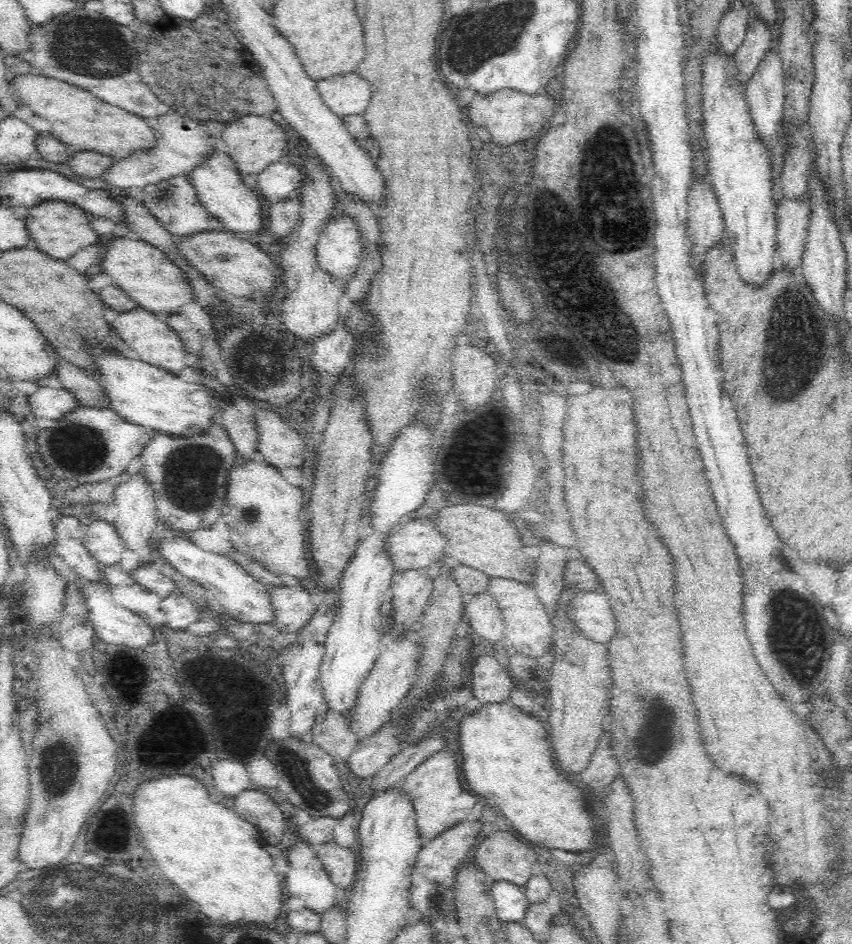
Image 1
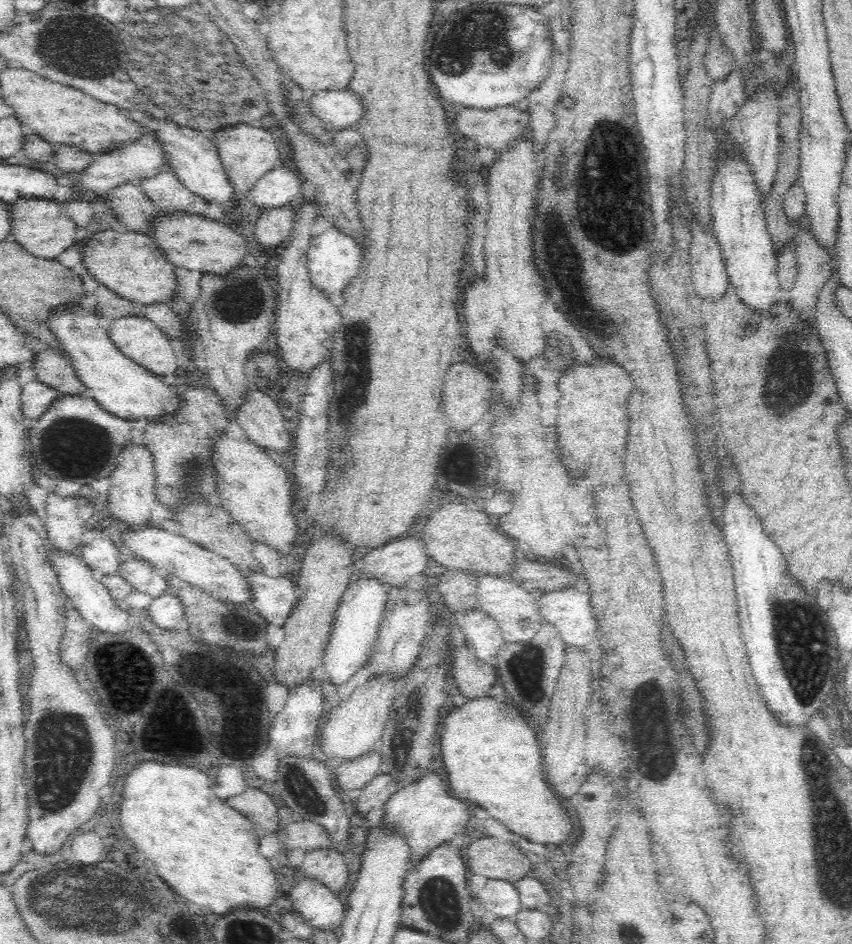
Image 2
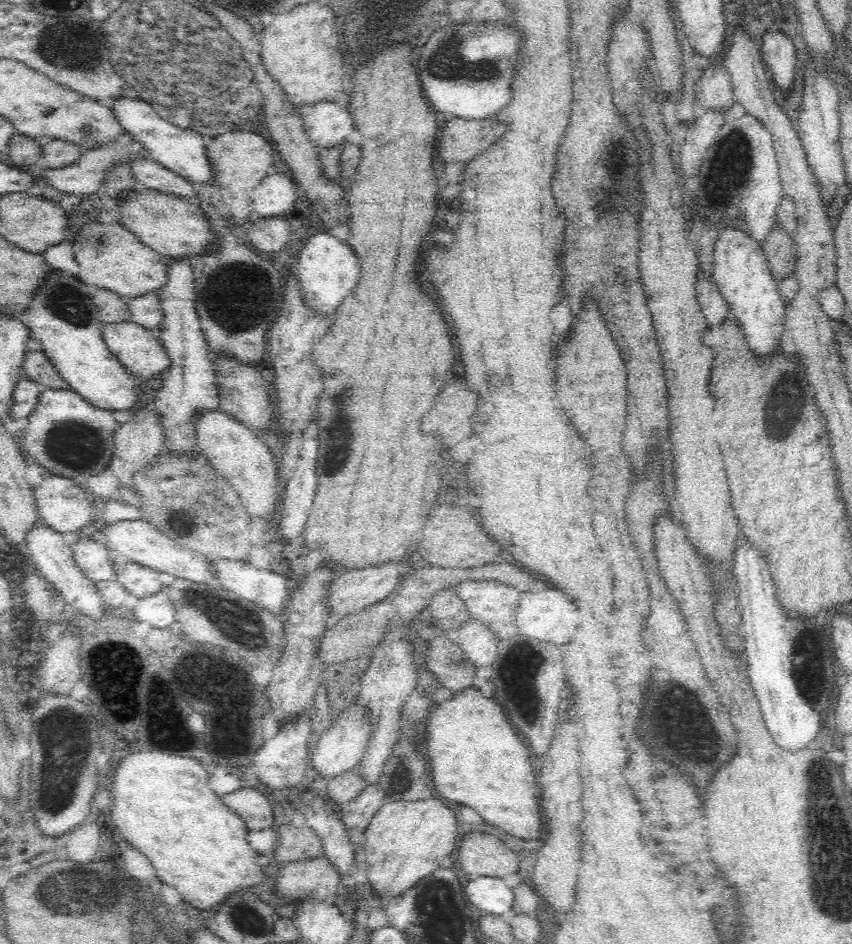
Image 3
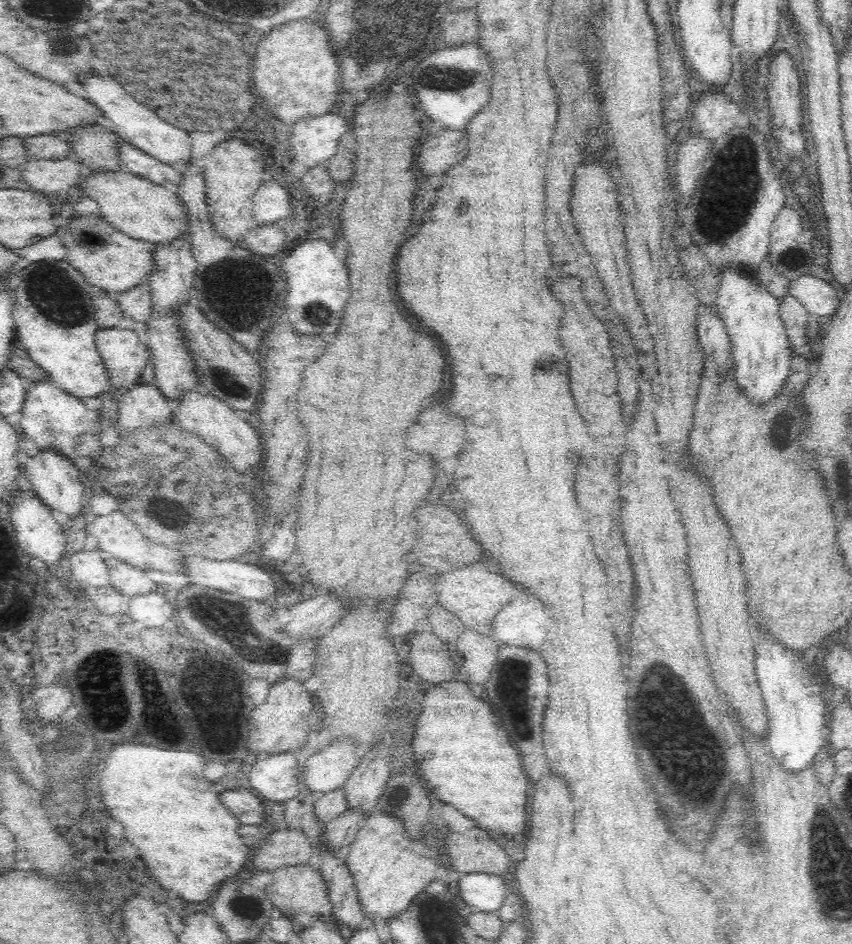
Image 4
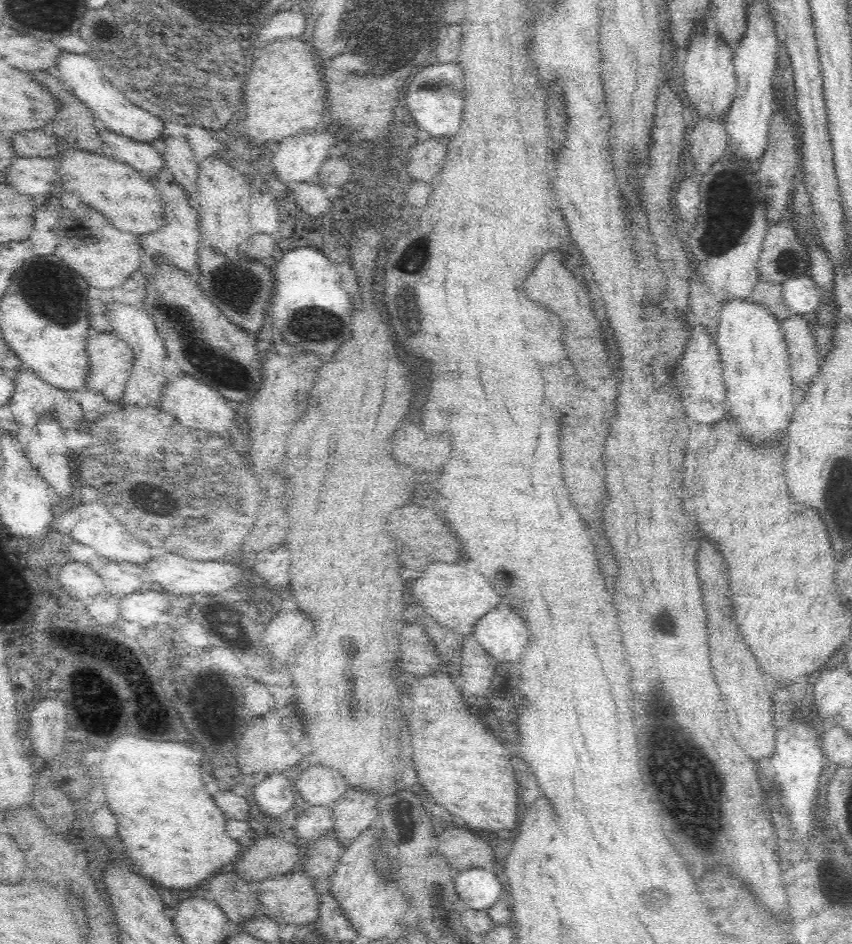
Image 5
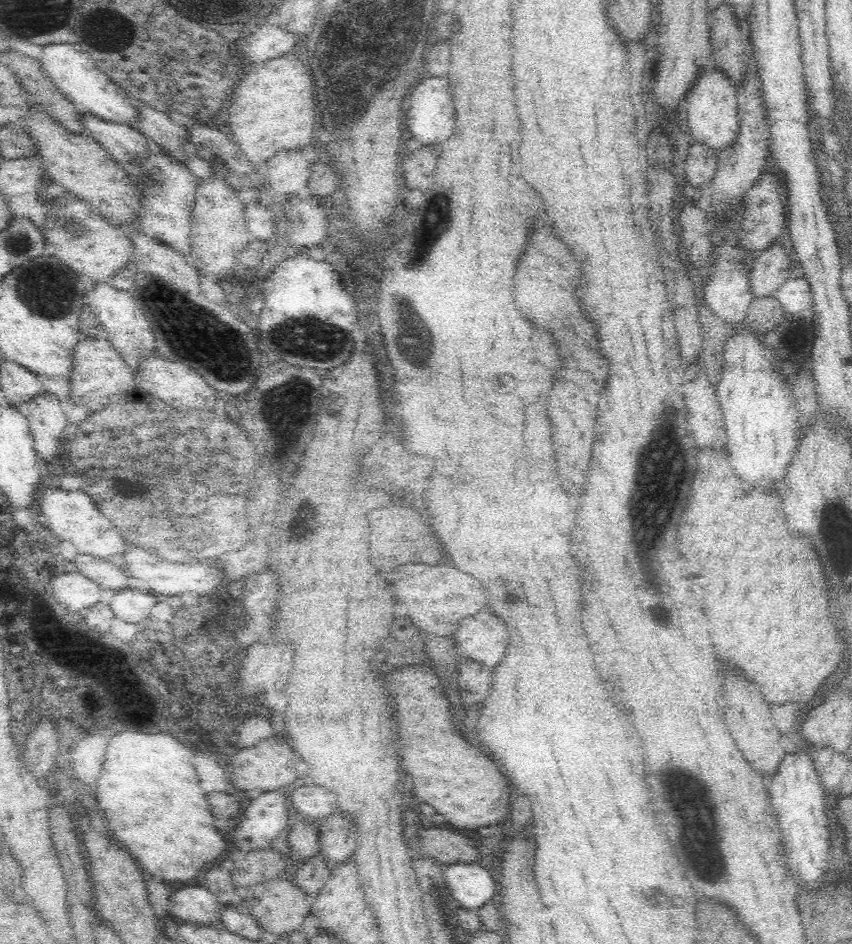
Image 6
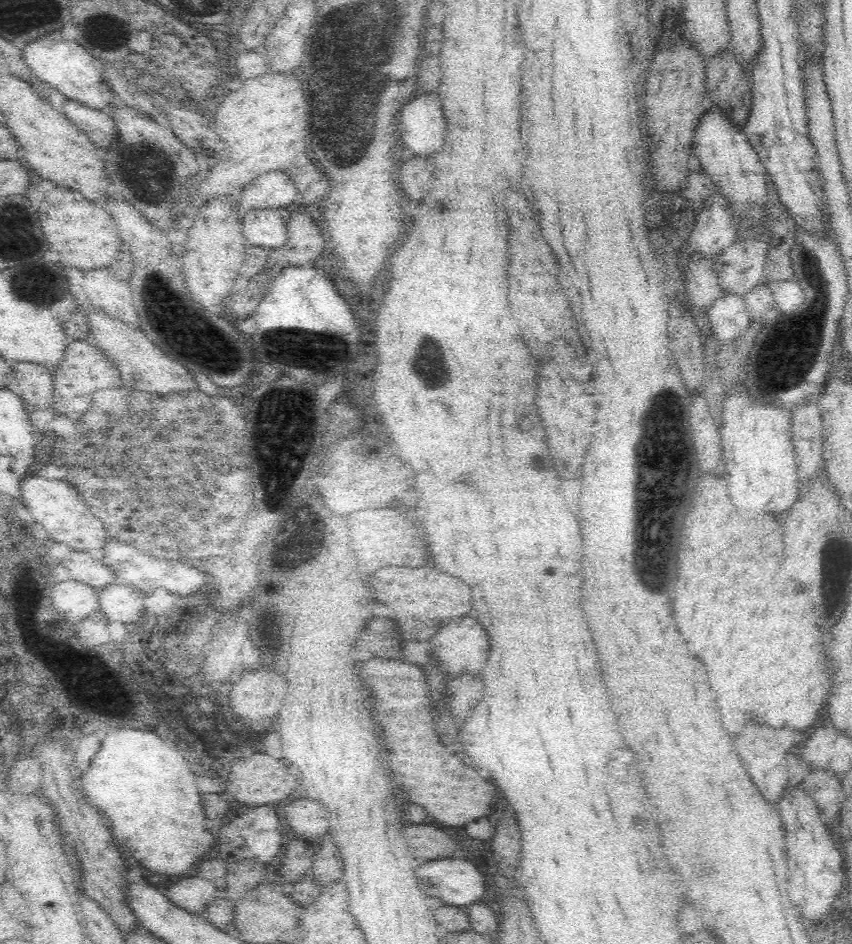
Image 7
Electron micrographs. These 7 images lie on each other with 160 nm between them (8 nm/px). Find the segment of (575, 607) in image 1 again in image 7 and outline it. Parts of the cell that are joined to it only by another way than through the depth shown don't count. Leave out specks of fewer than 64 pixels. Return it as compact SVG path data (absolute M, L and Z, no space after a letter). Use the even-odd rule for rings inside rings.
M470 616L458 618L448 622L444 628L438 630L432 640L428 640L428 646L432 650L432 656L436 658L436 664L440 668L440 673L446 674L446 680L450 680L458 674L476 674L482 670L482 664L488 658L488 636L484 628Z

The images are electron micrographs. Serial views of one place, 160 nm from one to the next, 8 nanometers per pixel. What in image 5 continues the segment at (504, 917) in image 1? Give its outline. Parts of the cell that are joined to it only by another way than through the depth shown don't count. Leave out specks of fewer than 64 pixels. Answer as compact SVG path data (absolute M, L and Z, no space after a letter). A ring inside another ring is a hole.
M482 867L458 871L454 888L456 898L463 900L469 909L478 911L487 911L504 894L498 878Z

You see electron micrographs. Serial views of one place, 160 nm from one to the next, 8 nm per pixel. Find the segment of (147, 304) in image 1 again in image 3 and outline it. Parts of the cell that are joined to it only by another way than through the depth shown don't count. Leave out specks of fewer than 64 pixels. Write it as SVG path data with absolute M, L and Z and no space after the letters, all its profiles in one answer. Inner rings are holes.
M103 218L84 224L74 233L70 246L80 266L77 276L92 290L105 289L127 299L154 292L167 284L165 257L142 244L120 223Z

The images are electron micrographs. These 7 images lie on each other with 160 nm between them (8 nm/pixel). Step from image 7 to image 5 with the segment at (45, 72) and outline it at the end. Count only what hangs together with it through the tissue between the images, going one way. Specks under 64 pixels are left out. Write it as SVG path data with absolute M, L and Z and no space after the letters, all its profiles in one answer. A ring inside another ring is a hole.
M61 51L56 66L53 67L53 74L58 80L66 82L70 86L72 94L92 113L93 123L98 130L107 128L116 134L127 136L134 141L158 144L158 139L164 134L164 125L158 117L151 112L132 104L123 92L116 88L115 84L110 84L109 80L99 76L97 63L86 56L67 51Z

